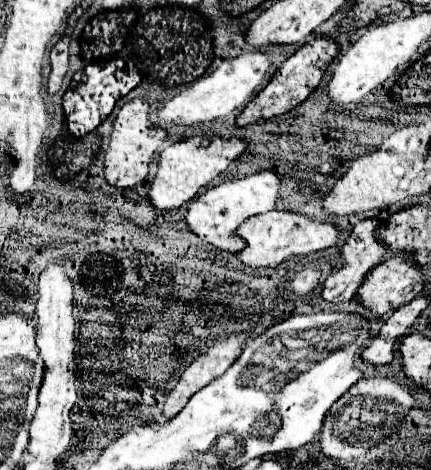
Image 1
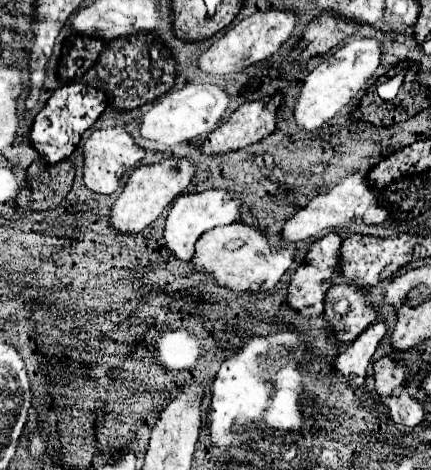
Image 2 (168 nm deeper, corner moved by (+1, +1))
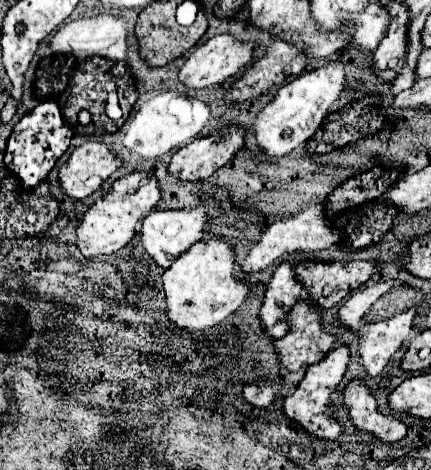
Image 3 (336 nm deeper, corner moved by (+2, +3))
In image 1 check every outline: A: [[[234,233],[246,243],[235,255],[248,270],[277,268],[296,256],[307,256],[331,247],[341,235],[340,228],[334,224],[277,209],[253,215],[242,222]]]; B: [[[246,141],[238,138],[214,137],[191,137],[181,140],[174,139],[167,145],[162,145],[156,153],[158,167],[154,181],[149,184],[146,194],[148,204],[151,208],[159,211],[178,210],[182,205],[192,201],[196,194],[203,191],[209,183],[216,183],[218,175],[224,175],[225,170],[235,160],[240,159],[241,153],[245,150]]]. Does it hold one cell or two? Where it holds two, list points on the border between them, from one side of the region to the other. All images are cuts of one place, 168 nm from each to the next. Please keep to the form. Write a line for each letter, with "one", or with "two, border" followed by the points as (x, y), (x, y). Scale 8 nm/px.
A: one
B: one

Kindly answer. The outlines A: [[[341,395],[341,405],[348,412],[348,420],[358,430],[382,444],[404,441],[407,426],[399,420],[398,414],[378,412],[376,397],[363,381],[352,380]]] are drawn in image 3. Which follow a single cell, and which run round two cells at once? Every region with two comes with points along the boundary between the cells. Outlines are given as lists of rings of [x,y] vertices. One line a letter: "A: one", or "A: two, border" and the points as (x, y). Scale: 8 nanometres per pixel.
A: one

